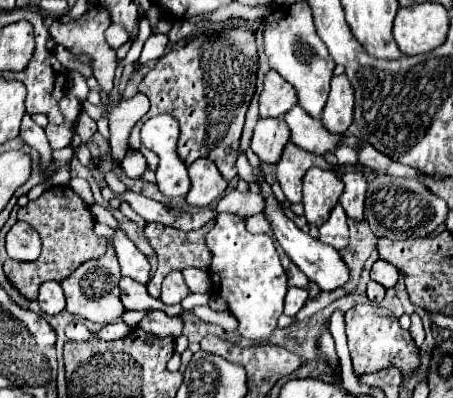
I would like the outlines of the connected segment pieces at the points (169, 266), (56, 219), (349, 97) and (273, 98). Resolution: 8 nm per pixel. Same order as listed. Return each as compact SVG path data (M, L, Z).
M213 221L209 225L205 225L203 229L199 231L177 231L173 227L165 227L161 223L147 223L145 225L145 237L149 239L151 247L155 249L157 253L157 259L159 259L159 267L153 275L153 279L147 283L147 289L149 289L149 295L159 299L159 293L161 293L161 281L163 277L167 277L167 273L175 271L175 269L185 269L185 267L197 267L197 269L203 269L207 271L209 269L209 263L211 263L211 251L207 249L205 245L205 235L209 233L209 229L213 227Z
M51 187L45 191L37 201L29 201L27 207L21 207L17 213L19 221L29 223L37 233L41 235L42 251L37 261L31 263L17 263L17 261L5 261L3 271L5 277L13 283L13 287L29 301L37 299L37 289L43 281L63 281L69 277L83 261L101 257L107 247L107 239L97 237L93 233L95 219L89 211L89 207L83 203L83 199L73 193L71 187Z
M345 75L333 77L331 93L321 119L331 133L347 133L353 123L353 87Z
M269 71L265 79L265 89L259 97L261 117L281 117L297 105L297 93L291 83L287 83L277 71Z

